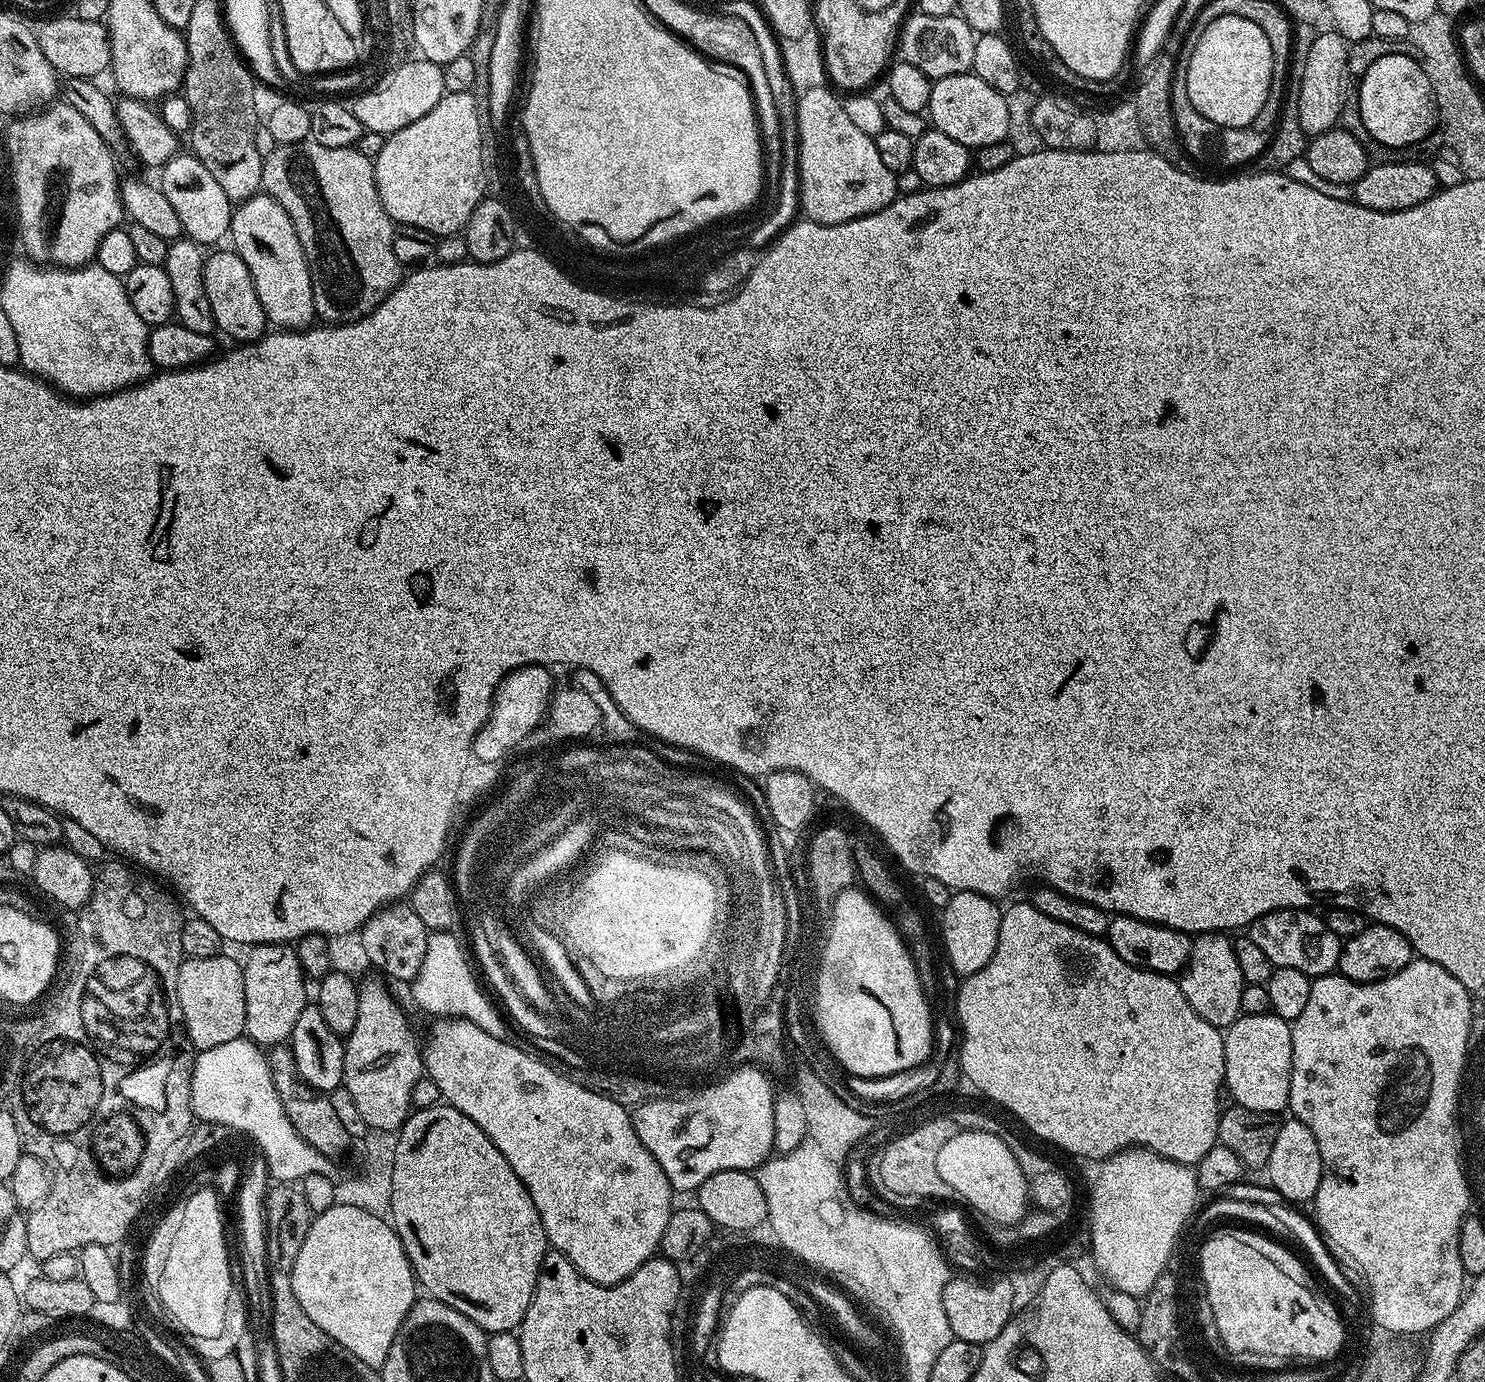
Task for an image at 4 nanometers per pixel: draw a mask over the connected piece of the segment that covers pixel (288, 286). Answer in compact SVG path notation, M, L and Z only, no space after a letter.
M259 192L250 199L241 201L233 209L229 237L233 249L250 271L265 321L281 331L303 331L311 327L316 311L309 264L293 222L277 200L267 193Z

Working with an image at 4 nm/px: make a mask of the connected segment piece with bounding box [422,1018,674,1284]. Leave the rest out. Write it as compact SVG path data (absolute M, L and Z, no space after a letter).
M455 1018L433 1019L432 1029L428 1032L428 1041L425 1039L422 1044L422 1055L424 1057L424 1071L434 1081L438 1082L438 1090L441 1097L452 1107L457 1108L462 1114L466 1114L481 1128L502 1150L502 1158L510 1162L514 1174L526 1186L538 1214L542 1218L544 1233L548 1236L548 1243L555 1251L564 1255L572 1265L579 1270L586 1278L590 1278L595 1284L617 1284L625 1280L638 1266L653 1259L657 1255L660 1243L662 1242L662 1230L666 1230L666 1222L670 1222L674 1213L674 1189L672 1183L666 1178L662 1166L642 1146L635 1130L628 1130L632 1125L632 1117L629 1115L624 1120L618 1120L618 1116L580 1116L580 1108L566 1108L566 1094L536 1094L536 1086L526 1086L518 1080L518 1068L514 1068L514 1056L498 1056L497 1044L488 1044L490 1034L478 1027L469 1020L458 1020Z

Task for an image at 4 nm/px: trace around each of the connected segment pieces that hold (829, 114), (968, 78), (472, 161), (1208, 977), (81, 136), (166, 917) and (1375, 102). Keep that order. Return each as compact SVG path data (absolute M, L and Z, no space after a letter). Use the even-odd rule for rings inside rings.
M825 86L814 90L809 90L806 94L798 97L796 106L797 122L800 130L800 203L803 215L809 220L818 222L819 224L845 224L851 220L857 220L863 216L874 214L878 210L882 210L886 206L890 206L890 202L895 200L898 193L896 189L897 173L886 170L886 165L882 162L882 158L878 155L878 146L875 139L866 134L862 134L862 130L855 128L850 122L850 117L846 114L841 97L836 97L837 93L831 87Z
M972 72L954 74L935 81L930 90L926 116L933 129L948 134L955 142L960 142L971 150L994 146L994 142L1008 139L1010 115L1007 109L1007 95L994 90L994 86L986 86L986 82L982 82L982 78Z
M471 91L445 94L430 114L422 114L418 122L410 122L410 126L391 133L382 146L382 152L374 159L376 185L386 214L396 224L418 226L437 238L463 233L470 214L474 214L486 196L483 155L475 96Z
M1199 933L1192 942L1190 958L1180 974L1180 989L1195 1012L1206 1022L1224 1030L1241 1015L1241 998L1244 989L1242 970L1233 954L1233 941L1223 933Z
M53 102L43 110L21 115L6 132L6 139L15 156L16 172L36 172L36 192L30 196L30 204L36 200L36 216L42 208L42 174L50 166L66 166L70 170L70 194L64 212L64 232L60 232L60 256L57 268L75 270L84 267L95 257L98 246L112 228L121 227L125 219L120 204L120 188L116 176L116 160L108 143L74 110L74 106Z
M105 861L97 867L92 894L77 915L75 933L92 936L92 944L104 944L104 948L96 952L97 962L104 962L111 955L138 959L141 962L136 967L138 978L153 970L162 976L168 976L168 972L180 972L185 959L181 944L184 916L180 914L177 899L166 894L151 877L123 861L113 861ZM168 964L172 964L172 968L168 968Z
M1404 52L1378 58L1360 80L1360 113L1368 133L1389 150L1408 148L1437 131L1436 102L1424 65Z

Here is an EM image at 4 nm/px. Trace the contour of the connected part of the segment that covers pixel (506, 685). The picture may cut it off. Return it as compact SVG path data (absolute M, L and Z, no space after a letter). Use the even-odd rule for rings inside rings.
M527 664L518 667L503 676L502 682L495 688L493 694L496 698L494 714L490 718L490 726L478 736L476 752L484 760L500 758L506 750L512 750L516 742L524 740L529 731L541 725L548 701L551 699L554 685L547 665Z

